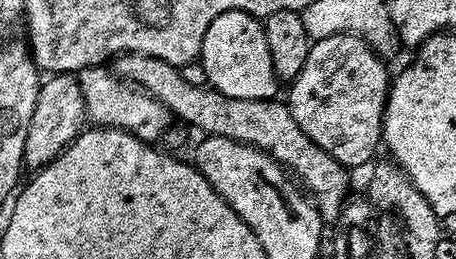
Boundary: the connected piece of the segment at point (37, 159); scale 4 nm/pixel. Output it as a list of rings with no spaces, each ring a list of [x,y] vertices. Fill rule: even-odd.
[[[55,73],[39,84],[36,107],[28,119],[28,135],[24,139],[22,164],[27,170],[37,171],[56,159],[78,136],[87,124],[86,104],[82,99],[77,76],[73,73]]]

